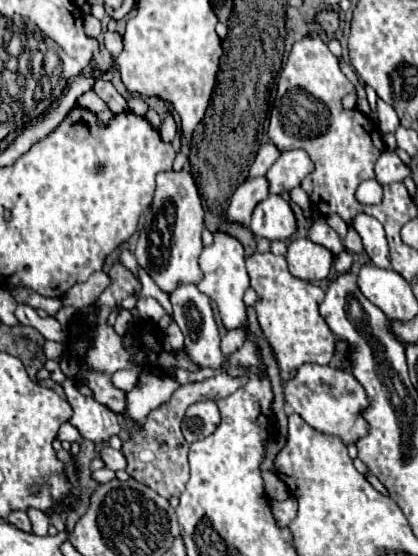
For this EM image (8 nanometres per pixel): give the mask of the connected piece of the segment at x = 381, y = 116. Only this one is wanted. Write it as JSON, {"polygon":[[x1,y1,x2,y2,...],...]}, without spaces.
{"polygon":[[378,98,376,102,376,112,378,112,378,126,380,126,380,132,396,132,396,128,400,126,400,120,396,116,396,110,386,104,382,98]]}

